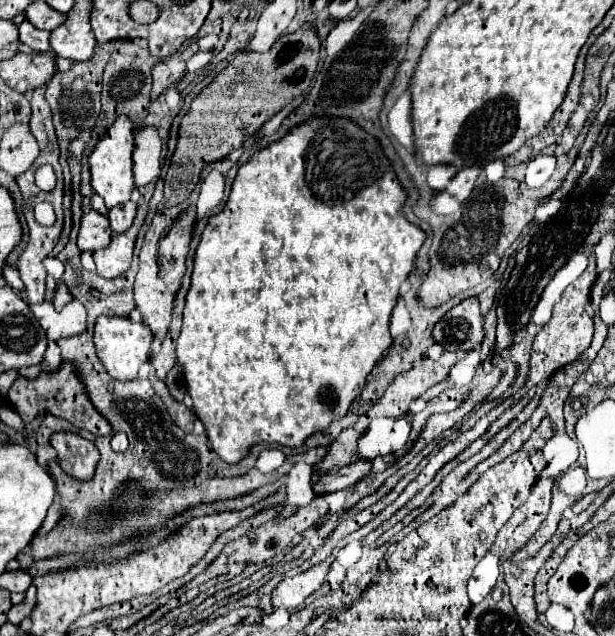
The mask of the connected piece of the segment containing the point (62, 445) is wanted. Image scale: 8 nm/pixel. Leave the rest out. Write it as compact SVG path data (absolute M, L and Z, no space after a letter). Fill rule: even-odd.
M58 431L52 433L50 445L56 449L56 461L64 473L74 479L92 479L100 453L96 445L78 433Z

